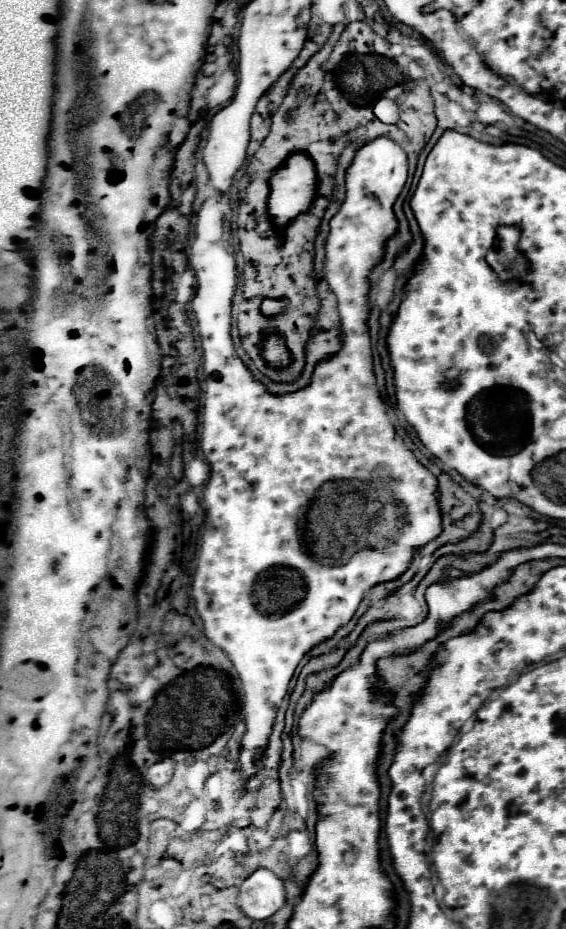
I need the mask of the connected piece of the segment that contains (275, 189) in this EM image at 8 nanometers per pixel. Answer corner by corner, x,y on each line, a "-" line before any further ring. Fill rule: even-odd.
292,152
270,176
270,194
268,194
268,216
274,224
278,244
286,240
286,224
296,220
302,212
310,210
310,204
314,204
314,188
318,188
318,170
316,162
306,152

